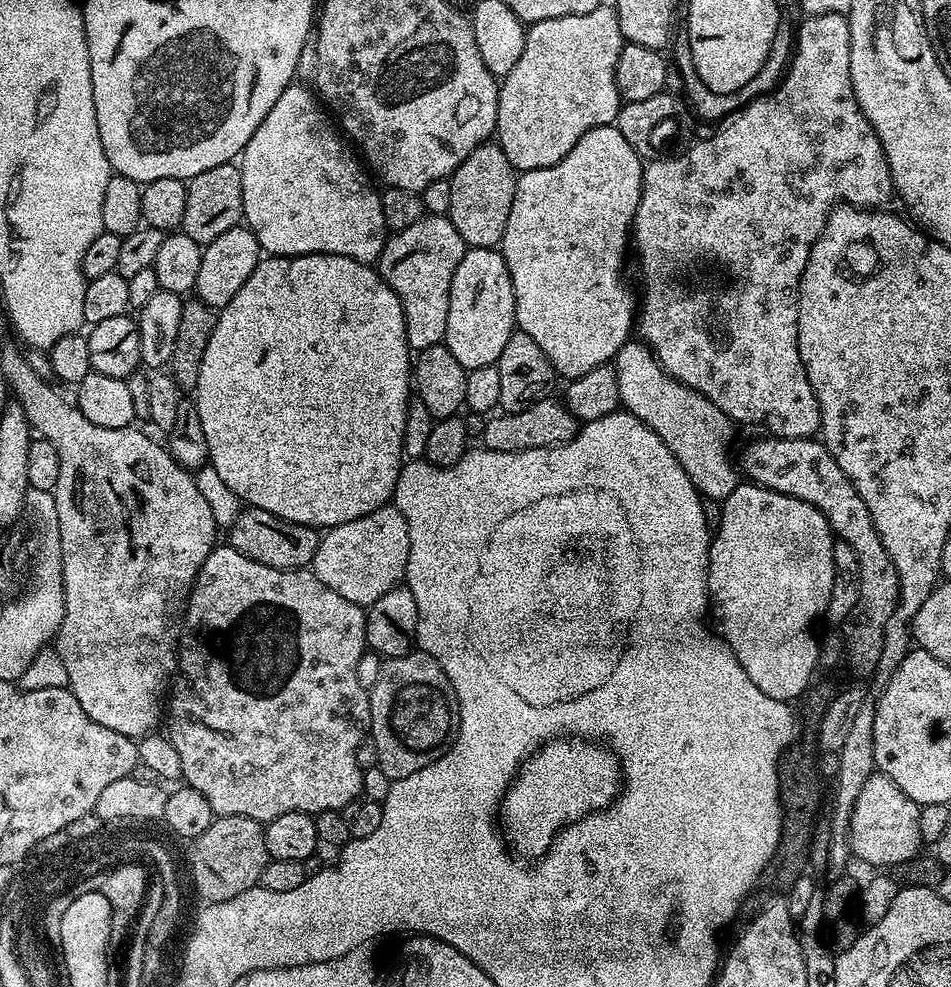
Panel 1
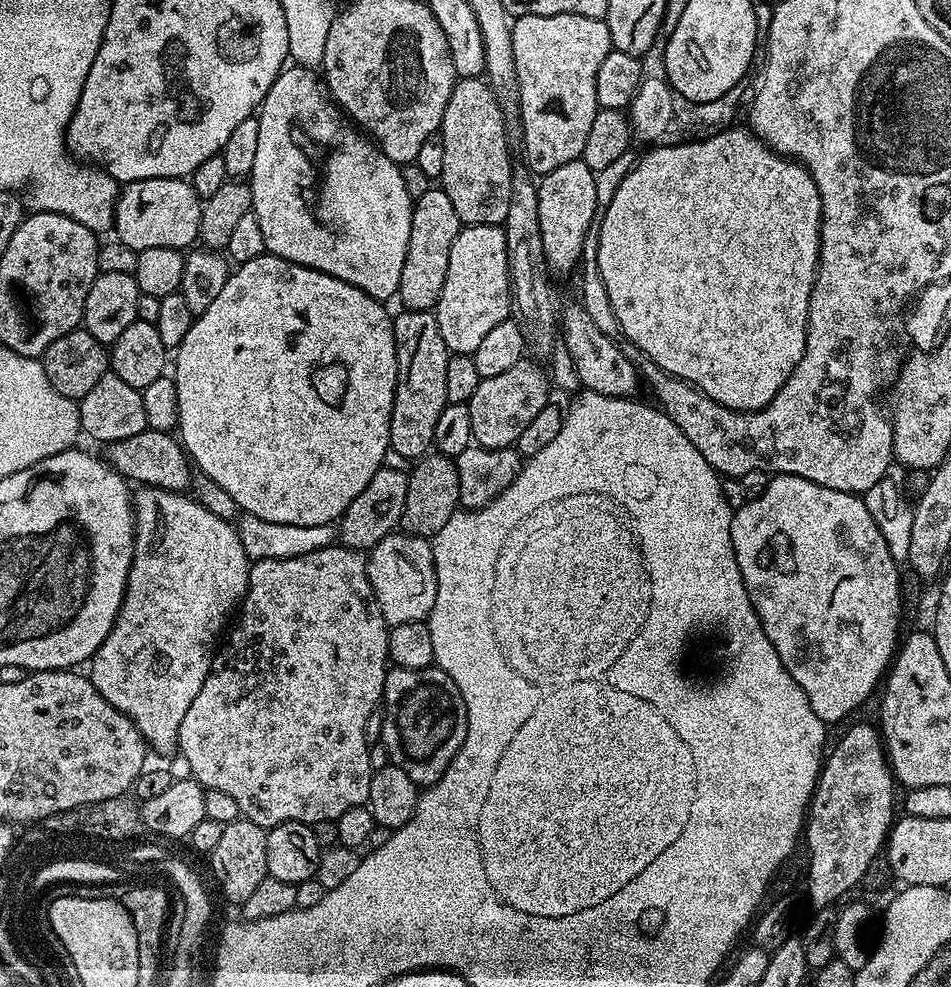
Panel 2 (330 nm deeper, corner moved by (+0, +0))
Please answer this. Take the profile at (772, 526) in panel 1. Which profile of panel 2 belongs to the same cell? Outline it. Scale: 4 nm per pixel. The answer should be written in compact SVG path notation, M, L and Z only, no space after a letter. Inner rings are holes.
M773 475L772 480L757 496L753 495L742 507L732 513L730 538L734 546L734 554L738 558L738 570L742 570L742 582L748 591L750 602L766 630L766 636L778 650L778 658L782 658L782 666L802 686L806 698L810 698L810 706L814 714L823 720L825 725L832 726L839 720L844 720L852 711L863 706L868 697L877 691L878 685L885 679L890 665L898 651L898 641L902 631L902 601L901 601L901 569L892 556L892 549L887 545L886 538L875 525L874 518L859 495L850 492L830 490L826 486L818 486L818 482L810 482L806 478L797 476Z

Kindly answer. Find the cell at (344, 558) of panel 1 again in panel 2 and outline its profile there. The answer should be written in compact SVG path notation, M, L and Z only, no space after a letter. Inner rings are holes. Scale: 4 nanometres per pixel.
M397 530L374 545L367 553L367 557L368 581L372 587L370 596L382 619L390 626L402 622L427 621L430 610L434 610L434 594L438 594L431 543L423 536L409 536L407 532Z

